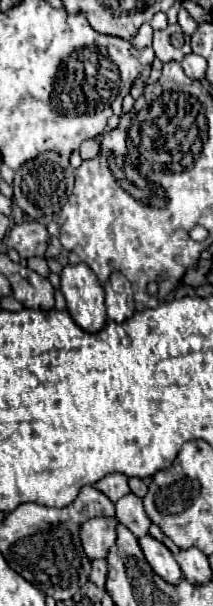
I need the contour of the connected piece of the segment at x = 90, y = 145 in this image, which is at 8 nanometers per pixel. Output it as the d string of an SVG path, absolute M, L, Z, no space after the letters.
M85 140L85 142L81 144L79 152L81 152L81 158L83 158L83 160L95 158L95 156L99 154L99 144L97 144L97 140Z

